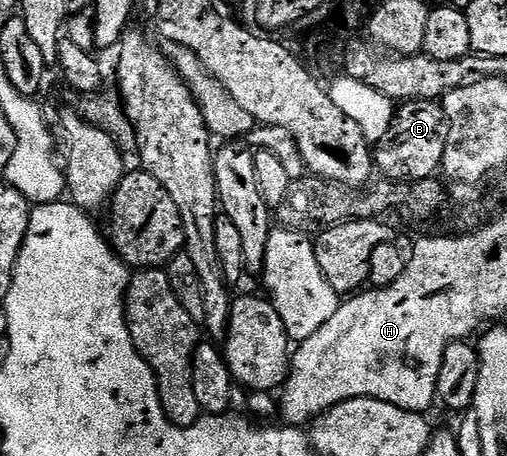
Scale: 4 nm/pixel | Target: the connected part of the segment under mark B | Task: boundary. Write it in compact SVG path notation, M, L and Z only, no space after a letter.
M439 102L400 103L395 108L392 124L382 141L383 146L374 155L374 163L379 174L398 183L413 183L433 178L441 170L444 162L448 129L448 118Z

